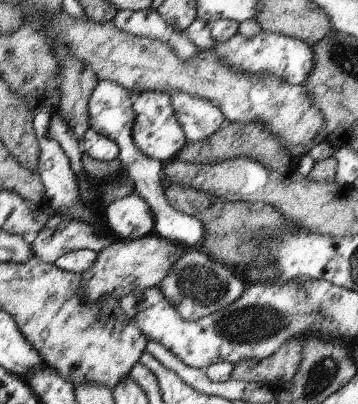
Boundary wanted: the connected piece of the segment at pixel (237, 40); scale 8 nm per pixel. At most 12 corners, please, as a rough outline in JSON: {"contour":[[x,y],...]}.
{"contour":[[201,19],[184,32],[200,50],[254,79],[263,73],[302,85],[311,46],[262,31],[226,41]]}

